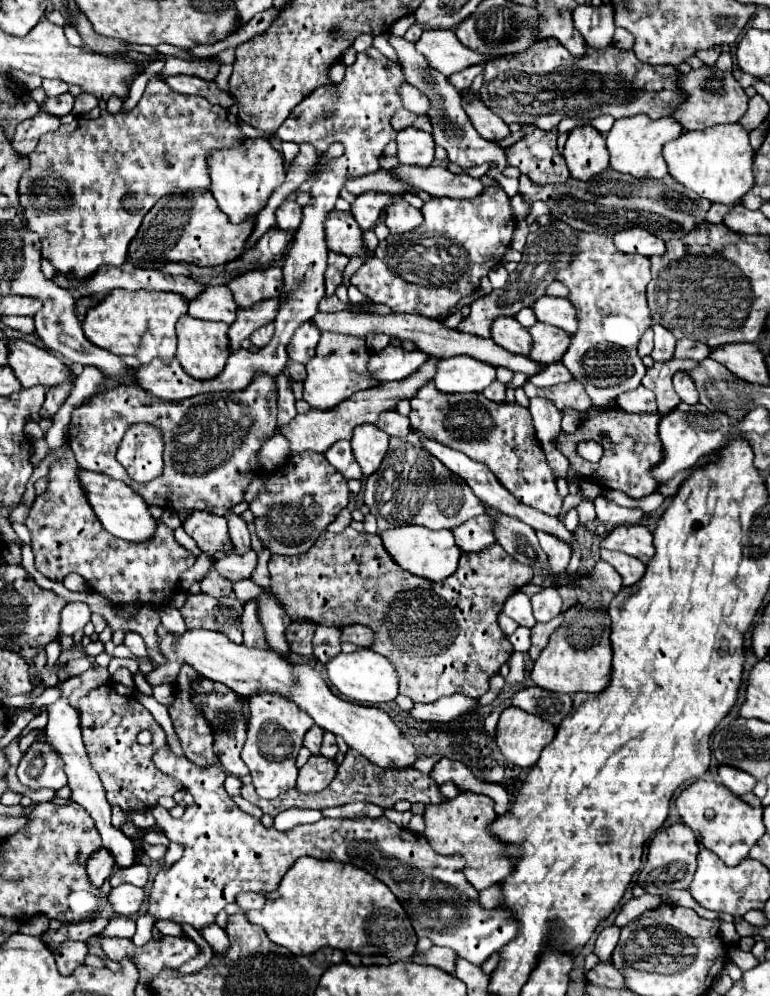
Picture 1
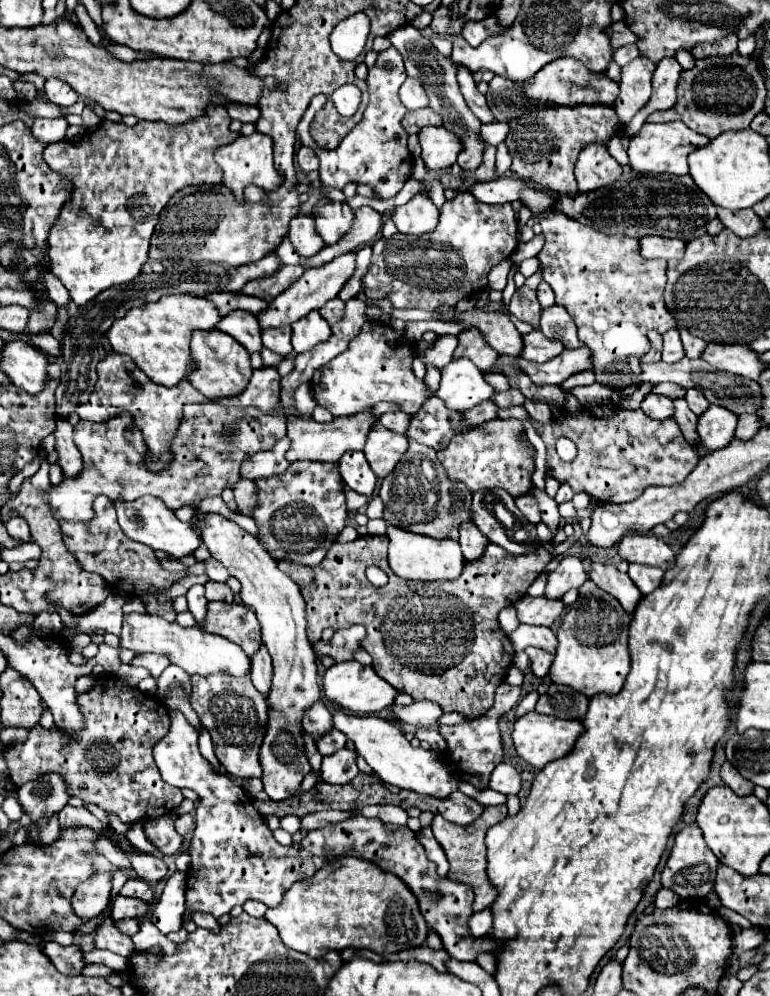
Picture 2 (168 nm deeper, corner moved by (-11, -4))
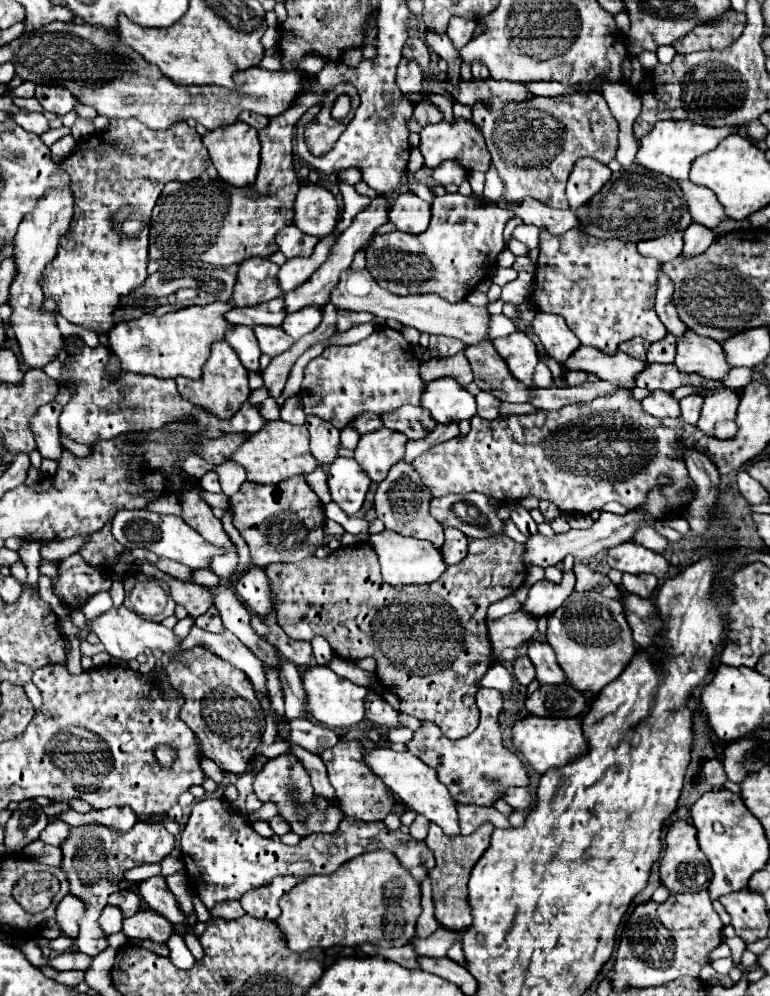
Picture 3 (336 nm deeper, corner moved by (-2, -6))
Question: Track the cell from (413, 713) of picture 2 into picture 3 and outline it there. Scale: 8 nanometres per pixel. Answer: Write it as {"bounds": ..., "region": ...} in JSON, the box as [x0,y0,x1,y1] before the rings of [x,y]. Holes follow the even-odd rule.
{"bounds":[366,691,398,727],"region":[[[370,691],[366,695],[366,719],[376,723],[376,725],[388,725],[388,727],[398,727],[398,711],[392,709],[380,693]]]}

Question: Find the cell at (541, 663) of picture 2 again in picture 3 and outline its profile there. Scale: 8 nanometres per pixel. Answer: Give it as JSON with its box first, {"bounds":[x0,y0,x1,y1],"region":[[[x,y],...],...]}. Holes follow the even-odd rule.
{"bounds":[512,655,536,687],"region":[[[520,655],[514,663],[512,663],[512,667],[514,667],[514,679],[520,683],[520,685],[524,685],[524,687],[528,687],[530,685],[530,681],[536,677],[536,671],[534,671],[534,667],[532,667],[532,661],[526,657],[526,655]]]}

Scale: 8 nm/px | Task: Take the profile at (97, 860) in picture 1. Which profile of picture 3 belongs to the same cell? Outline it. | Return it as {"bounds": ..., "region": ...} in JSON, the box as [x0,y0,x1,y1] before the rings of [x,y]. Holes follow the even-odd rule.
{"bounds":[56,895,84,939],"region":[[[66,895],[58,909],[56,909],[56,921],[62,929],[62,933],[70,939],[78,937],[78,919],[84,915],[84,903],[80,903],[80,899],[76,899],[74,895]]]}

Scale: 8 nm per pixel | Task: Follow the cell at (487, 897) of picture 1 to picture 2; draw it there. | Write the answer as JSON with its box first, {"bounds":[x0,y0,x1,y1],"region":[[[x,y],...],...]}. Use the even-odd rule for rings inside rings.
{"bounds":[469,907,493,937],"region":[[[485,907],[483,911],[479,913],[473,913],[473,917],[469,919],[469,929],[473,933],[473,937],[481,937],[481,935],[487,935],[493,927],[493,913],[491,913],[491,907]]]}

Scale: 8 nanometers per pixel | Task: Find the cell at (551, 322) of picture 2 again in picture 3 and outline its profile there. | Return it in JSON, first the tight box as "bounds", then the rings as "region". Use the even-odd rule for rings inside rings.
{"bounds":[532,313,580,363],"region":[[[536,313],[534,323],[532,323],[532,329],[540,337],[544,349],[558,363],[564,363],[580,347],[578,337],[570,331],[570,327],[558,315],[552,315],[552,313]]]}

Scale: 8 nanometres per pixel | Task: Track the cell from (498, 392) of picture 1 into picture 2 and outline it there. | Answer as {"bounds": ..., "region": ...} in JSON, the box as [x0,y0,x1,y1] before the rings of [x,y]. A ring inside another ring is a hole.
{"bounds":[463,399,499,427],"region":[[[487,399],[479,405],[475,405],[473,409],[465,411],[463,413],[463,419],[465,419],[465,425],[467,427],[477,427],[489,419],[495,419],[497,417],[497,411],[499,411],[499,405],[493,401],[493,399]]]}

